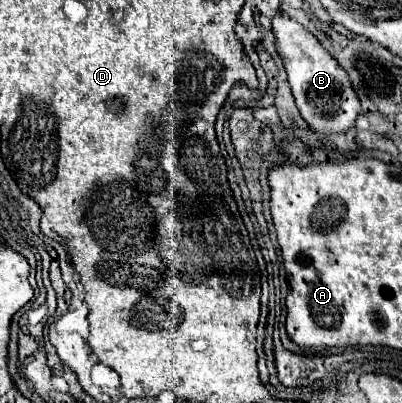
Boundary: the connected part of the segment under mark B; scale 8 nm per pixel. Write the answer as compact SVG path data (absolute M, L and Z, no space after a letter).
M287 16L273 18L275 48L283 60L295 104L301 112L301 118L307 122L309 130L319 136L345 134L355 126L357 116L361 114L361 104L357 94L351 88L347 72L329 56L329 52L309 34L301 24L293 22Z

